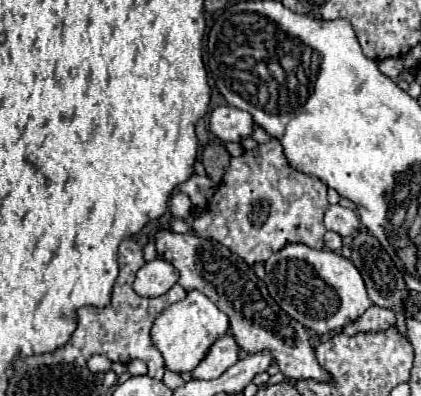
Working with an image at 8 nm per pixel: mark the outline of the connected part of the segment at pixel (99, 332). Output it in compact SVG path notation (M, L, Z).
M124 240L120 244L120 274L116 278L114 284L114 292L112 292L112 300L108 306L104 308L94 308L94 306L86 306L78 310L78 328L72 334L70 342L60 348L54 354L46 354L42 356L42 364L46 366L56 366L56 364L74 364L74 366L86 366L88 358L94 354L102 354L106 356L110 362L122 362L128 364L132 360L142 360L148 364L148 374L156 380L162 380L164 376L164 360L162 354L158 352L156 346L152 346L150 340L150 326L154 322L154 318L168 308L170 304L184 300L186 298L186 290L176 284L172 290L157 298L142 298L132 290L132 282L134 282L134 274L138 272L138 268L144 262L142 256L142 248L134 242L134 240Z

